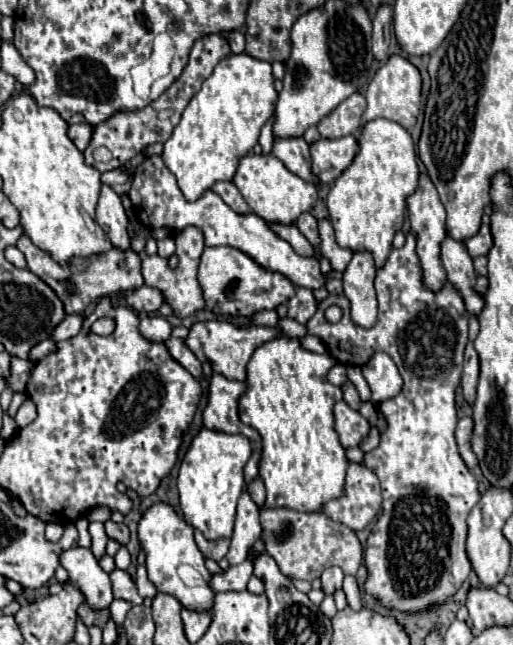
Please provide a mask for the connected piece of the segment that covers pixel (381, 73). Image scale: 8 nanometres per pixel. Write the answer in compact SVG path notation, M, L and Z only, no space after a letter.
M393 54L375 72L365 92L365 98L367 98L367 110L363 114L365 122L375 120L375 118L389 118L401 124L403 128L411 130L415 126L415 118L419 114L419 104L421 104L421 74L407 58Z

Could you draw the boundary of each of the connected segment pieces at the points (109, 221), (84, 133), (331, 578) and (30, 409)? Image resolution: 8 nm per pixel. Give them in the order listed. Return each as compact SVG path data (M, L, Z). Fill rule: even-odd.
M107 184L101 188L101 196L99 196L97 210L95 210L95 220L105 230L105 234L109 236L109 240L113 242L115 248L119 248L119 250L129 248L131 240L129 240L129 232L127 232L125 208L121 204L119 194Z
M73 124L69 126L69 138L79 150L85 150L89 146L89 138L93 136L93 126L91 124Z
M331 566L321 574L321 582L323 582L323 592L333 594L343 584L343 572L337 566Z
M27 398L27 400L21 404L21 408L17 410L15 422L17 422L19 428L23 428L23 426L27 426L27 424L33 422L33 420L35 420L35 404Z

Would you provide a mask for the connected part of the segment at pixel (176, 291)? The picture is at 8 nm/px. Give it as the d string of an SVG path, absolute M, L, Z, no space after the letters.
M187 226L187 228L183 228L183 232L177 234L175 242L177 242L177 250L175 250L177 266L171 268L169 260L161 258L157 254L155 256L145 256L143 258L143 278L145 278L147 286L159 288L165 294L167 304L173 308L173 312L179 318L187 318L187 316L195 314L197 310L205 308L205 298L201 294L201 284L197 282L197 266L199 266L199 258L203 254L203 248L205 248L205 236L199 228Z

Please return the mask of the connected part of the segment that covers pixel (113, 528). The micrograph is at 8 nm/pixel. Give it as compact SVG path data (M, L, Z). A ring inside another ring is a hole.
M107 520L107 522L105 522L105 532L107 532L107 536L109 536L111 540L119 542L121 546L125 546L125 544L129 542L129 530L127 530L125 524L115 524L115 522Z

